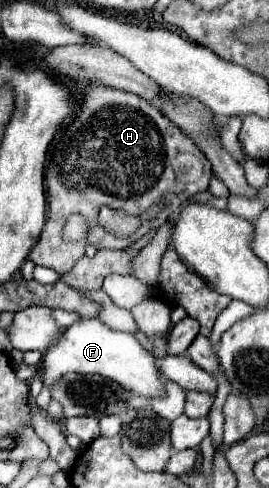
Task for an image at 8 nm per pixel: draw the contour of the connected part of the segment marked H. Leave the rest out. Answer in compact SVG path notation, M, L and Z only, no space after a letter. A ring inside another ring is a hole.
M75 81L71 89L75 89L77 95L81 97L81 107L75 113L73 121L65 123L49 145L47 169L45 169L47 171L45 173L47 201L49 201L47 223L45 223L39 243L29 253L29 259L35 265L51 267L59 275L65 275L75 267L75 263L85 255L87 245L95 245L97 249L125 249L139 235L143 235L143 233L137 233L137 235L121 239L121 237L113 237L109 233L103 233L101 227L97 227L97 211L103 205L113 207L113 209L121 209L121 211L127 211L133 215L139 215L141 211L149 209L149 205L159 203L159 201L167 201L167 199L169 199L169 205L173 203L173 207L175 207L175 205L185 203L195 193L207 191L209 177L213 175L211 163L199 151L199 147L147 99L141 99L139 95L119 91L113 87L105 87L99 83ZM73 213L79 213L87 219L89 231L83 241L69 243L69 241L63 241L63 227L67 223L67 217Z

